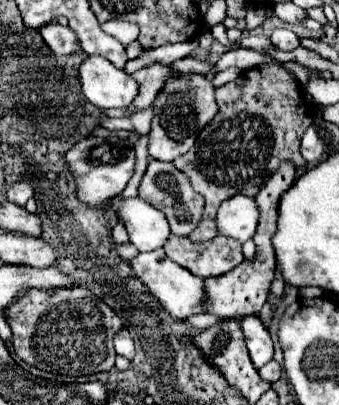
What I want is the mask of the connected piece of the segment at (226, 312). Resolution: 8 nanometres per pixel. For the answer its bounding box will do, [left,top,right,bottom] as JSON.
[205,162,297,318]

